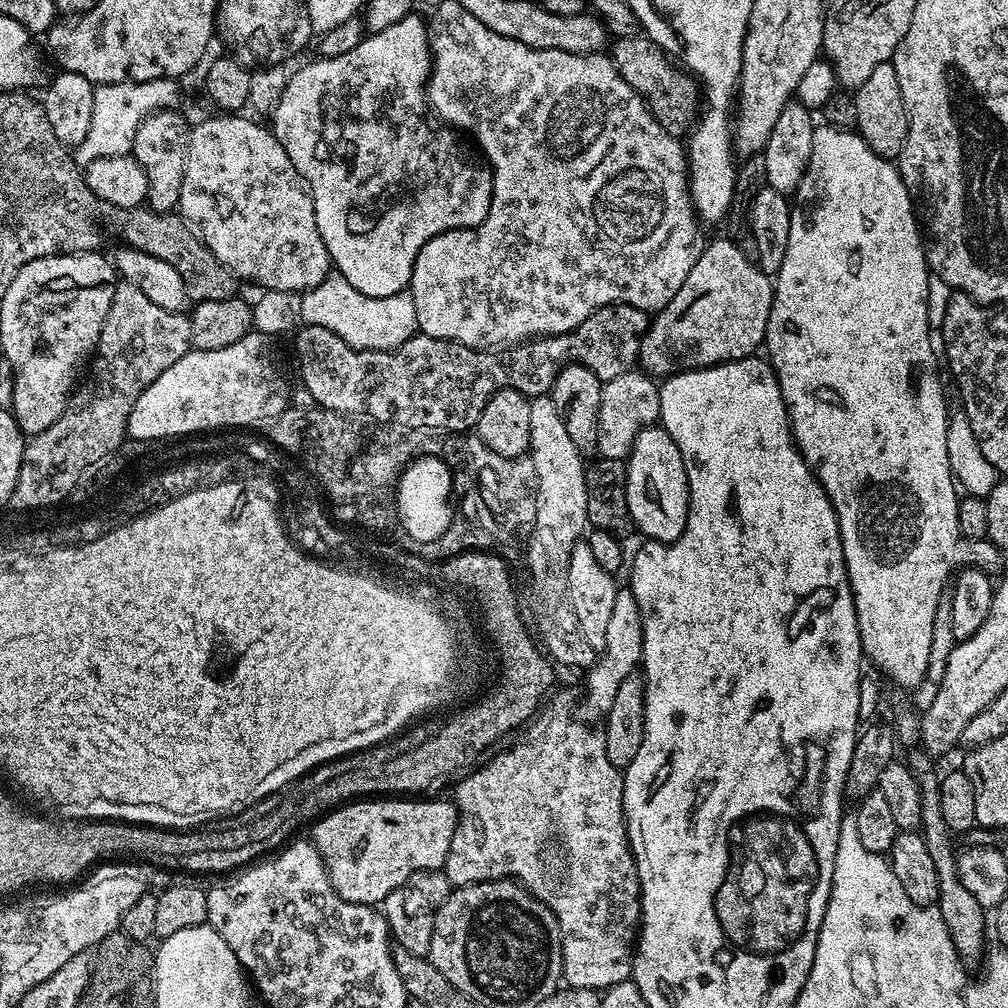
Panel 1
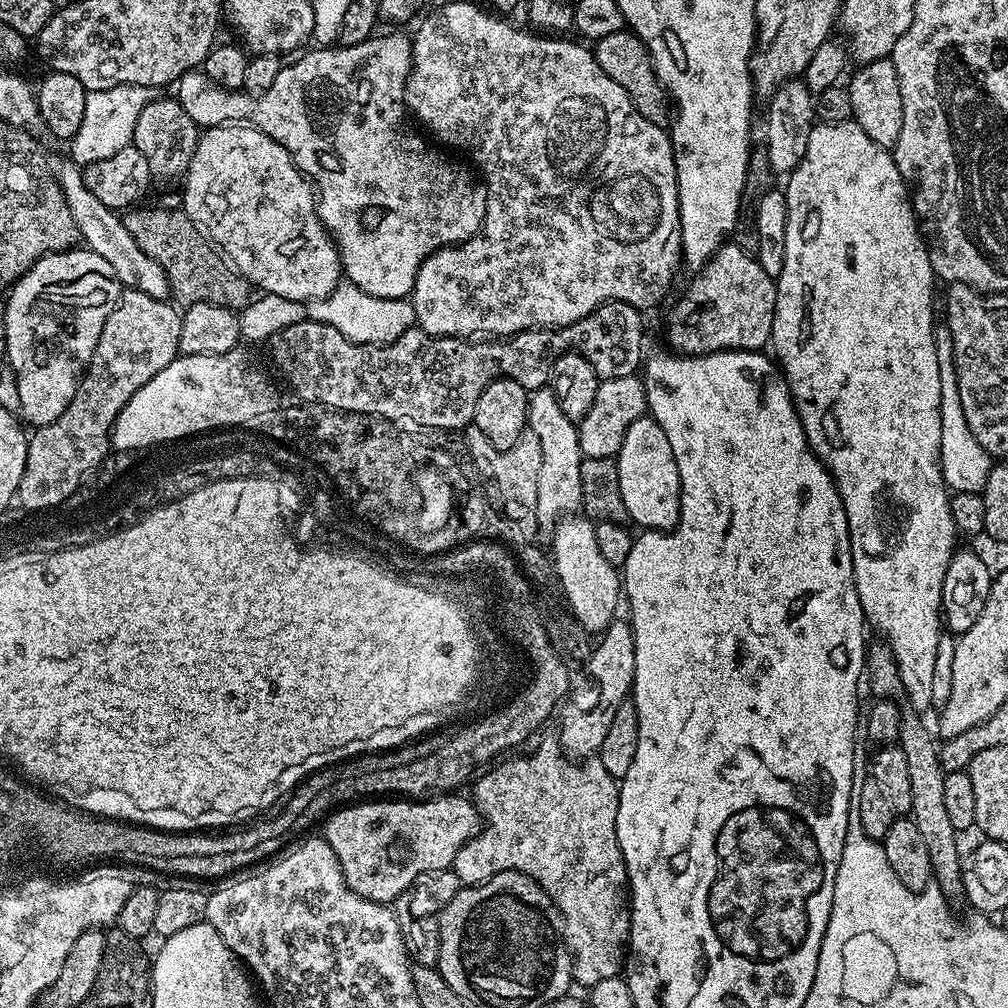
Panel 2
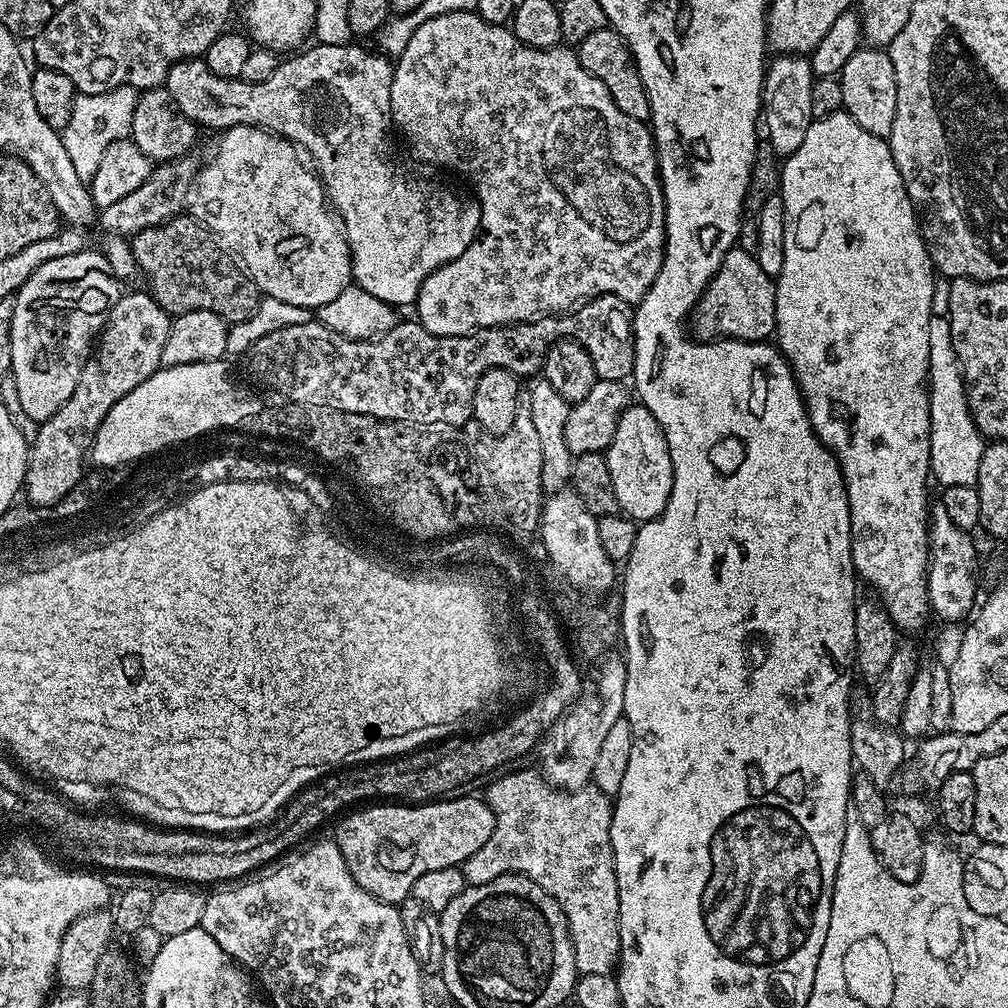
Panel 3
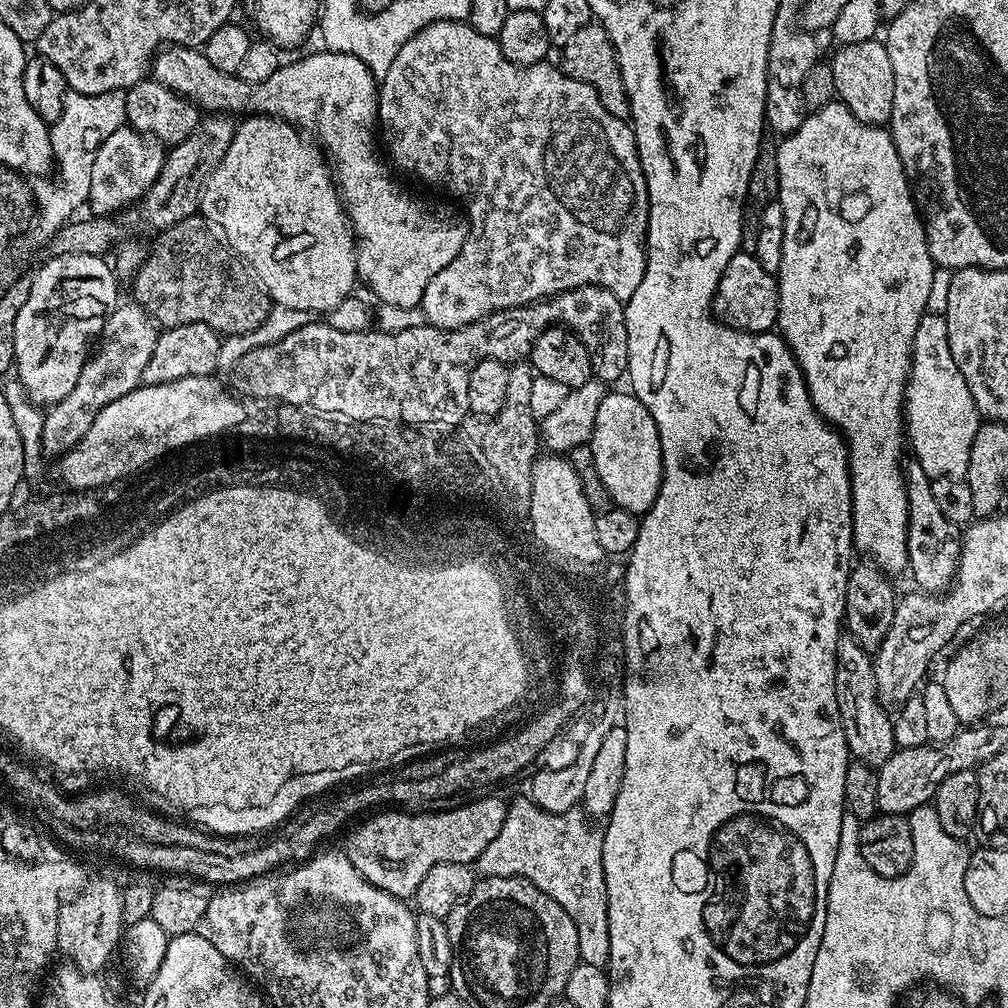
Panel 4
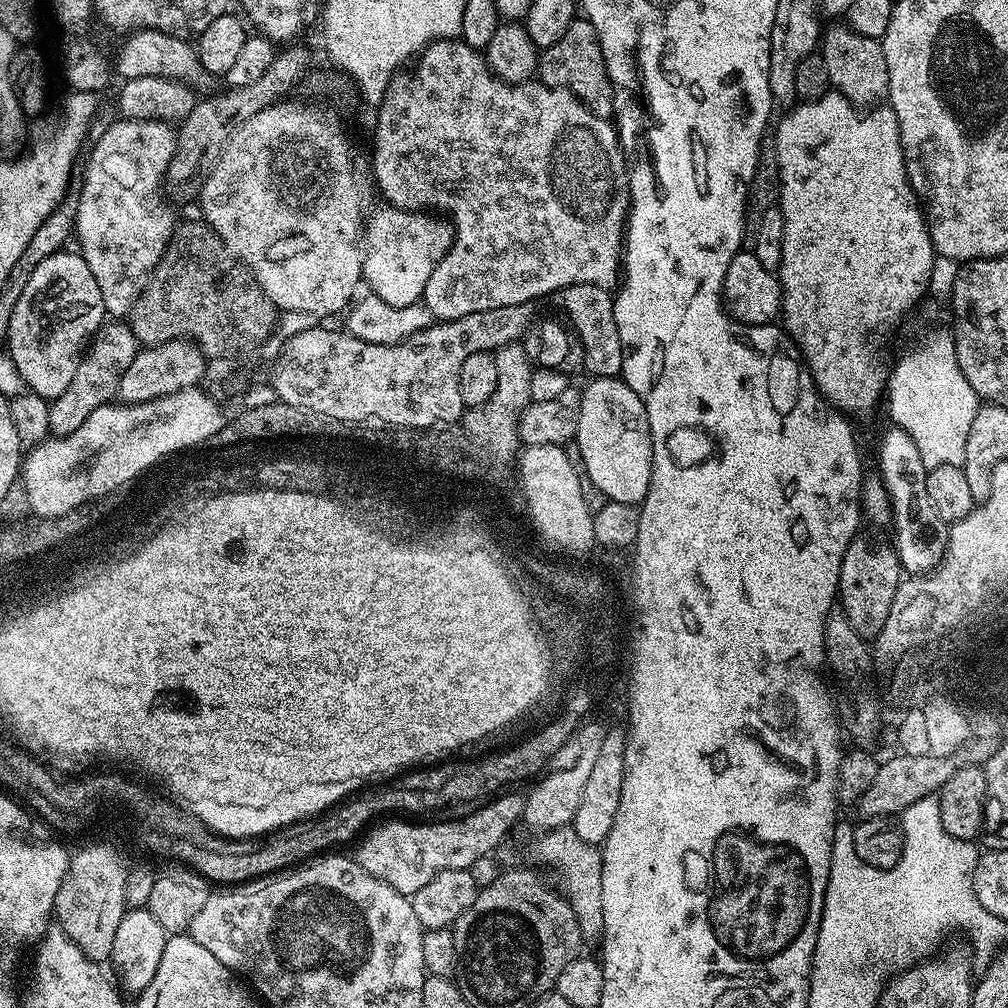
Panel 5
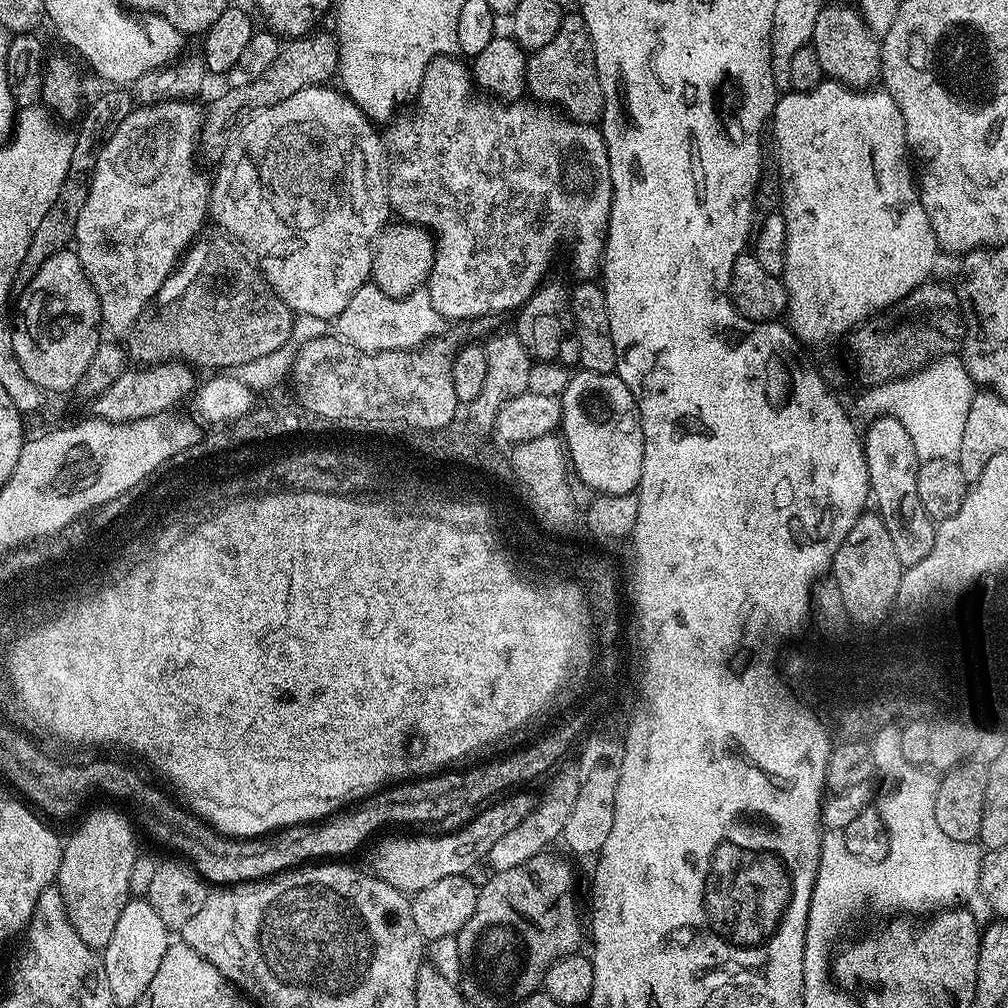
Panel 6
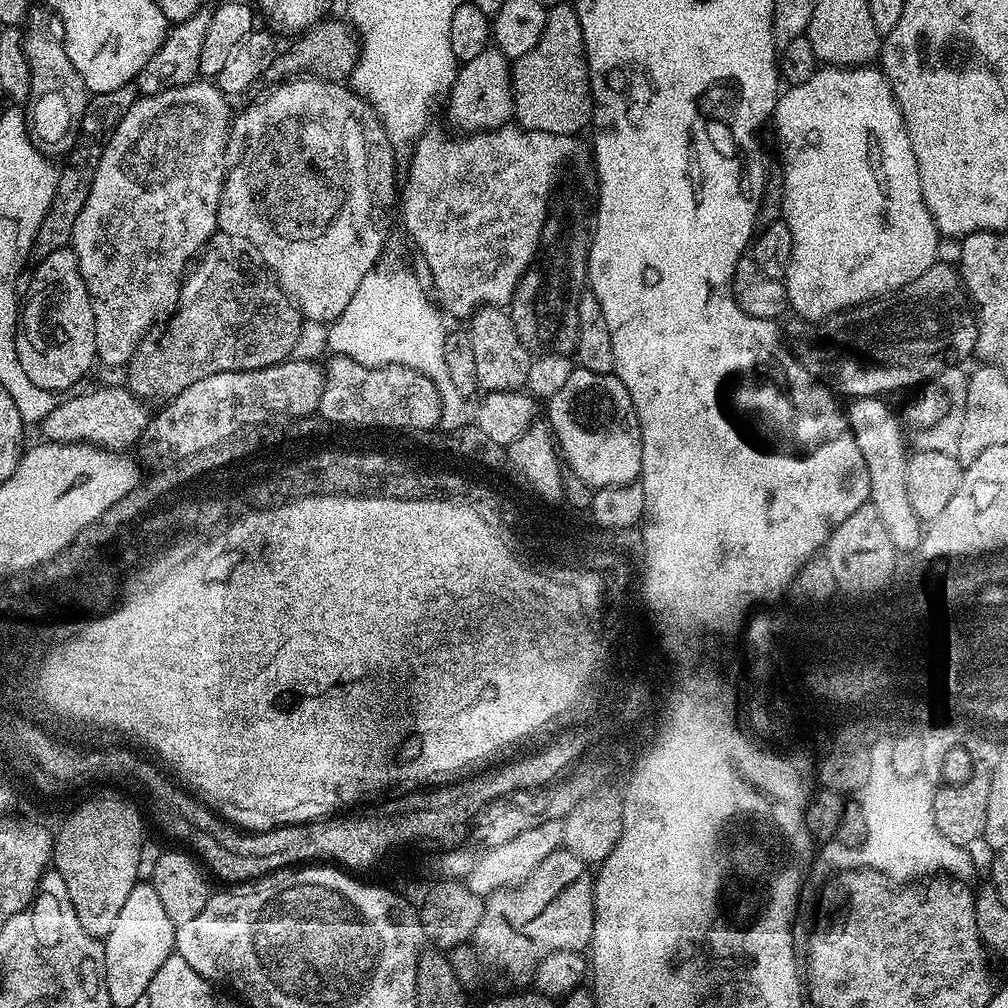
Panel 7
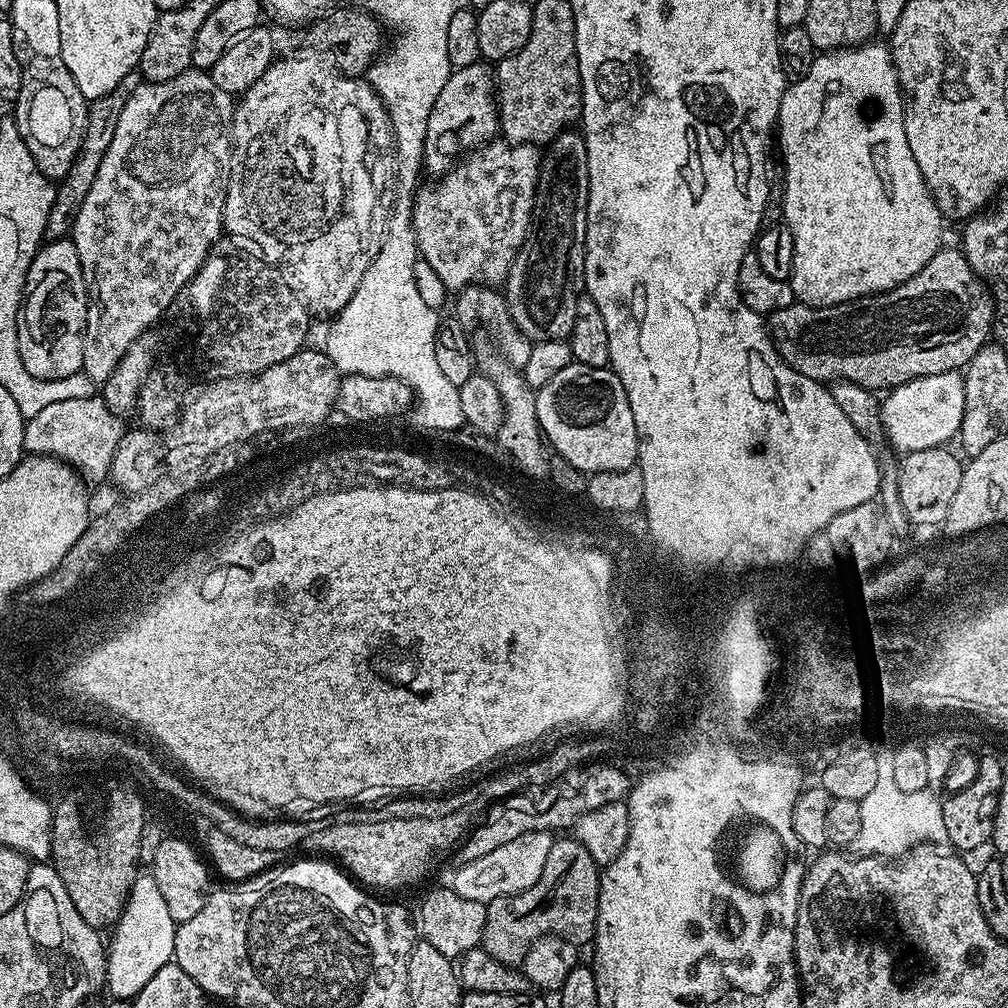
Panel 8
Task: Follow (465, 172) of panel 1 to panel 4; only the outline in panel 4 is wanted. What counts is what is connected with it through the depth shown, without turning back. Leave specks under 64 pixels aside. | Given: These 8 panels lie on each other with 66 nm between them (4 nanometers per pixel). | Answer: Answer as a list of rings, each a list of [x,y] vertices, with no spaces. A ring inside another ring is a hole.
[[[161,47],[152,61],[150,72],[159,84],[195,102],[205,113],[244,112],[240,114],[275,116],[277,120],[294,124],[314,138],[315,143],[320,145],[327,159],[334,165],[334,179],[356,237],[356,271],[362,284],[377,296],[377,301],[403,308],[417,307],[430,278],[434,278],[438,270],[446,270],[446,266],[450,266],[450,262],[458,258],[458,250],[462,250],[468,237],[467,219],[463,215],[455,216],[444,208],[436,208],[431,212],[418,197],[403,192],[392,181],[391,174],[384,169],[385,161],[382,156],[380,161],[380,156],[376,153],[380,110],[377,77],[372,75],[366,62],[362,62],[362,58],[354,58],[354,54],[319,51],[312,52],[305,60],[296,60],[293,64],[281,63],[278,71],[270,74],[266,82],[257,84],[242,82],[242,78],[233,73],[210,66],[200,48]]]

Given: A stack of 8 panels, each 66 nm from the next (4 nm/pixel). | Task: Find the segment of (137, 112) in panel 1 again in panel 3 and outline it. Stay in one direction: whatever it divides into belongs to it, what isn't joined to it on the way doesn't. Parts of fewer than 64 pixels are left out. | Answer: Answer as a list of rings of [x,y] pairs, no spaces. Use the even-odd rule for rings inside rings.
[[[115,88],[102,94],[77,95],[70,122],[62,129],[66,154],[70,154],[70,162],[74,162],[74,170],[82,181],[91,181],[98,170],[98,162],[102,162],[102,154],[106,154],[106,146],[119,140],[131,137],[134,122],[134,106],[138,92],[134,88]]]

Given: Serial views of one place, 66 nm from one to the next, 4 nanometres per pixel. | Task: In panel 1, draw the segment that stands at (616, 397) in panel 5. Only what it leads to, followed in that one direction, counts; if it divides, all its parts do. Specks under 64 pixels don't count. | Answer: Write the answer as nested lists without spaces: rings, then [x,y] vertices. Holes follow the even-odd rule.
[[[662,426],[644,428],[636,435],[632,450],[626,457],[628,473],[626,474],[626,502],[630,506],[630,518],[637,529],[645,532],[648,540],[660,540],[663,544],[672,544],[686,530],[688,517],[688,479],[682,454]]]

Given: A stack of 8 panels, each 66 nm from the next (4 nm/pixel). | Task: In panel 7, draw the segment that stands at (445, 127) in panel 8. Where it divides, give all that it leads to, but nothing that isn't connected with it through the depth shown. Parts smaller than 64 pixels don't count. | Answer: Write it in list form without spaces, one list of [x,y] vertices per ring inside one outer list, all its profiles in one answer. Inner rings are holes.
[[[490,46],[486,50],[482,50],[482,54],[478,54],[478,58],[470,58],[459,65],[456,80],[453,82],[451,88],[447,90],[446,97],[448,97],[448,120],[454,127],[460,128],[456,130],[459,130],[461,133],[471,134],[474,132],[489,132],[493,128],[503,128],[514,116],[512,111],[512,64],[508,57],[502,55],[495,46]]]

